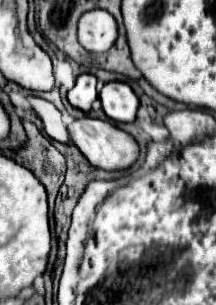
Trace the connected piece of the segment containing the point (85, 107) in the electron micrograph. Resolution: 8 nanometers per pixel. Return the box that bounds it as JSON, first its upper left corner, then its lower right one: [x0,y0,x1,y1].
[67,74,97,112]

